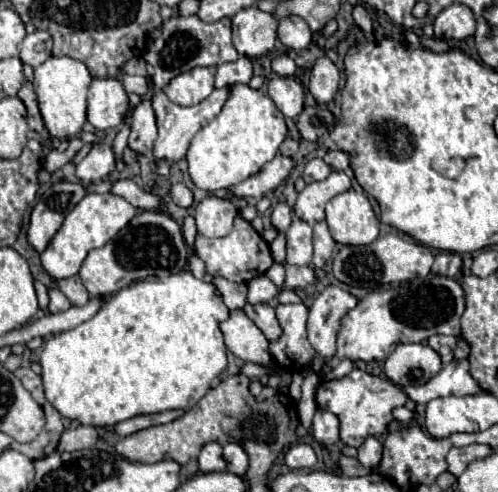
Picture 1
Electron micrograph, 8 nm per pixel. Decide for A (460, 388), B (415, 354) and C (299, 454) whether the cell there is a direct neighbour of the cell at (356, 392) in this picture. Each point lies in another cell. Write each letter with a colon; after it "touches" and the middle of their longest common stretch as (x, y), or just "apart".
A: touches (405, 393)
B: touches (391, 381)
C: apart

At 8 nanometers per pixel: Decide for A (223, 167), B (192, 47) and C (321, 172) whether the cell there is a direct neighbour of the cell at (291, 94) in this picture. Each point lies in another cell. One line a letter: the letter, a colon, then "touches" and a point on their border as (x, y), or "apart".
A: touches (275, 105)
B: apart
C: apart

